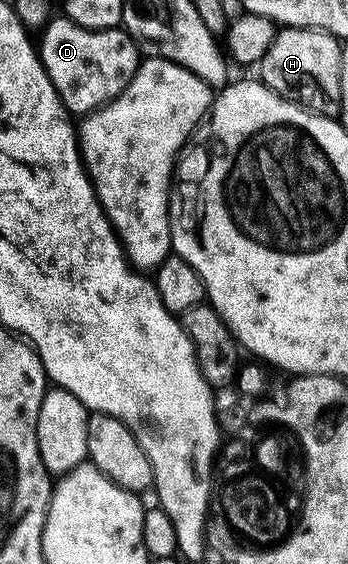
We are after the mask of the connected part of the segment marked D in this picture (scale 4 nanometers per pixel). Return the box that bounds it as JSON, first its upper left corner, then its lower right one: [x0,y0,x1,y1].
[40,17,140,117]

